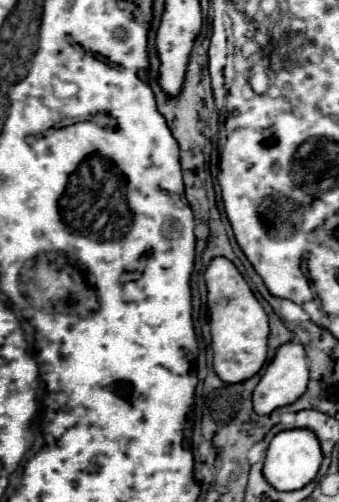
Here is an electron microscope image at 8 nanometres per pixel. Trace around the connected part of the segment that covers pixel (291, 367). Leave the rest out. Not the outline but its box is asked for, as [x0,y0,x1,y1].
[253,342,309,414]

